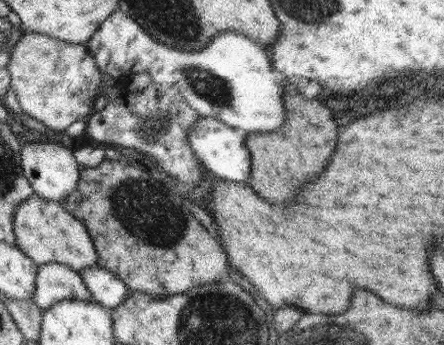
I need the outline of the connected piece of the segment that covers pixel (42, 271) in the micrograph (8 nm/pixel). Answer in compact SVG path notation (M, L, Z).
M51 262L38 269L36 292L32 301L42 310L64 299L94 301L94 296L84 284L83 275L70 267Z

